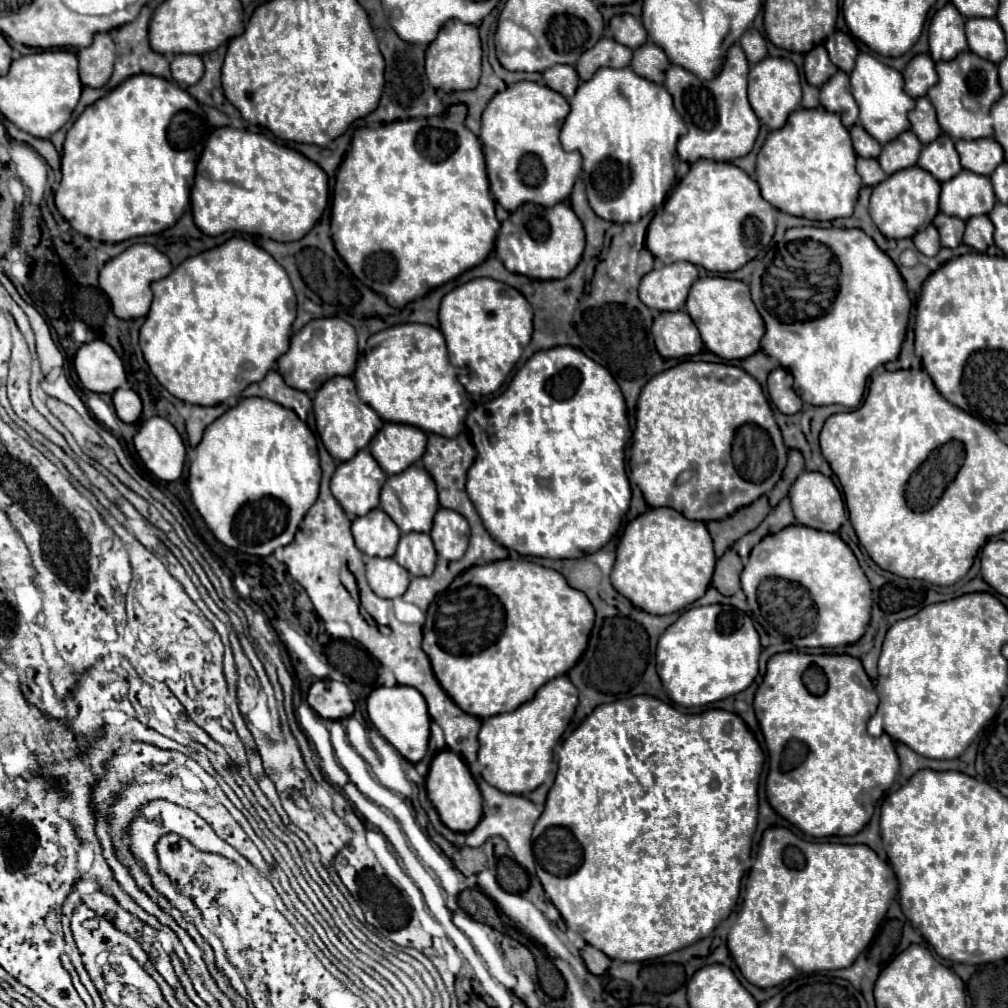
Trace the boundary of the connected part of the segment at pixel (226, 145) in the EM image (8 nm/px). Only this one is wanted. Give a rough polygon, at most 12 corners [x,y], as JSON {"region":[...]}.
{"region":[[213,129],[191,206],[207,236],[301,240],[327,174],[263,134]]}

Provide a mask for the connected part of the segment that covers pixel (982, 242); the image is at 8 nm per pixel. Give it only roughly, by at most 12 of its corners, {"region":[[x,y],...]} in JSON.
{"region":[[987,216],[967,220],[963,242],[977,252],[993,244]]}

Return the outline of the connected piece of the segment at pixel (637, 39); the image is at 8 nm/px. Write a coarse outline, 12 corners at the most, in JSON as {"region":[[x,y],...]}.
{"region":[[631,14],[611,18],[613,38],[631,50],[647,42]]}

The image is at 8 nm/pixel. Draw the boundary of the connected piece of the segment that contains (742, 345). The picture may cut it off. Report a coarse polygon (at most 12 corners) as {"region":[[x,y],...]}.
{"region":[[699,278],[685,308],[705,346],[743,360],[765,326],[745,282]]}

